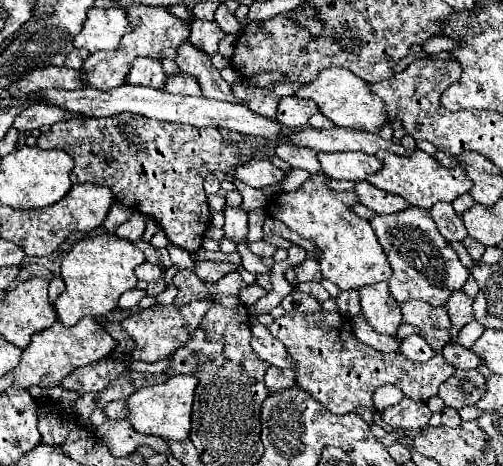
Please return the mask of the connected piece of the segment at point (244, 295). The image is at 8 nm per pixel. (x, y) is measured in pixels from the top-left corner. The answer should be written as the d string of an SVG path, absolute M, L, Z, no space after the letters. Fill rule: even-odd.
M248 285L248 287L244 287L242 291L240 291L240 301L242 303L246 303L246 305L254 305L260 297L264 297L266 295L266 291L260 287L260 285Z

